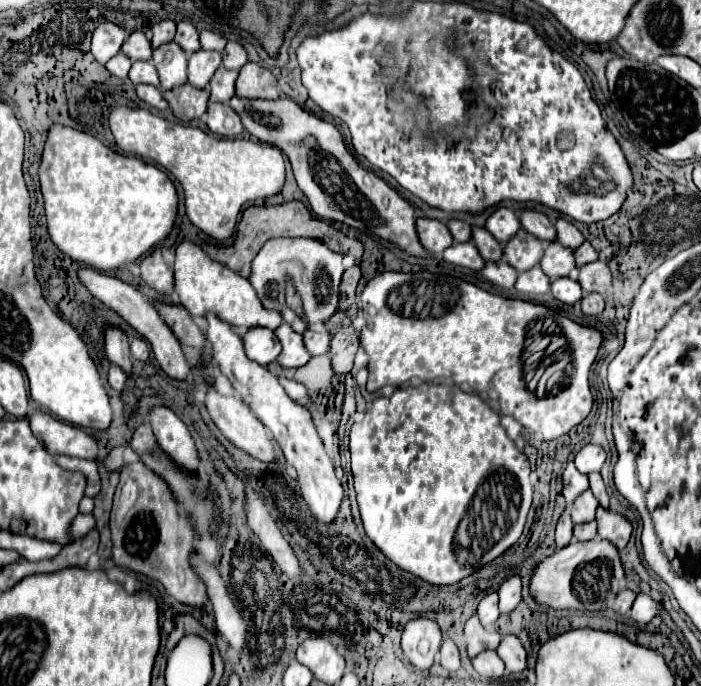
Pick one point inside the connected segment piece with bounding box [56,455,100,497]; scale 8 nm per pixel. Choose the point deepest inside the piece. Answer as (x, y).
(84, 466)

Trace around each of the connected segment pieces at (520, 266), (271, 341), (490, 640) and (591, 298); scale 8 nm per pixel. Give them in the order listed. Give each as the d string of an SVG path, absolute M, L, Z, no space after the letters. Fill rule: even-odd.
M520 227L518 233L508 243L504 243L502 259L508 265L512 265L516 271L524 271L540 263L542 251L544 251L544 243Z
M264 327L248 329L248 333L244 335L244 347L246 347L246 355L260 365L268 365L276 361L282 351L280 341L276 341L274 331L264 329Z
M476 615L466 621L464 639L466 639L466 651L468 651L470 659L474 659L478 653L482 653L486 649L496 649L500 645L500 633L484 629Z
M586 293L580 299L580 305L582 305L582 311L586 315L598 315L604 309L604 297L600 293Z

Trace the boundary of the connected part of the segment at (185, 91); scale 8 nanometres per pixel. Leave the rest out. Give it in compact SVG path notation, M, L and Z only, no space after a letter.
M190 83L180 85L176 89L170 89L170 91L164 91L162 95L168 101L172 113L180 121L192 121L192 119L200 117L206 111L208 93L202 91L202 89L192 87Z

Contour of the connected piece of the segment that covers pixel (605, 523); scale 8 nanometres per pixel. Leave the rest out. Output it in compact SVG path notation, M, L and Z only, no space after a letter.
M598 507L596 521L598 521L598 535L602 539L610 541L618 549L624 549L628 545L632 535L632 523L624 515Z

